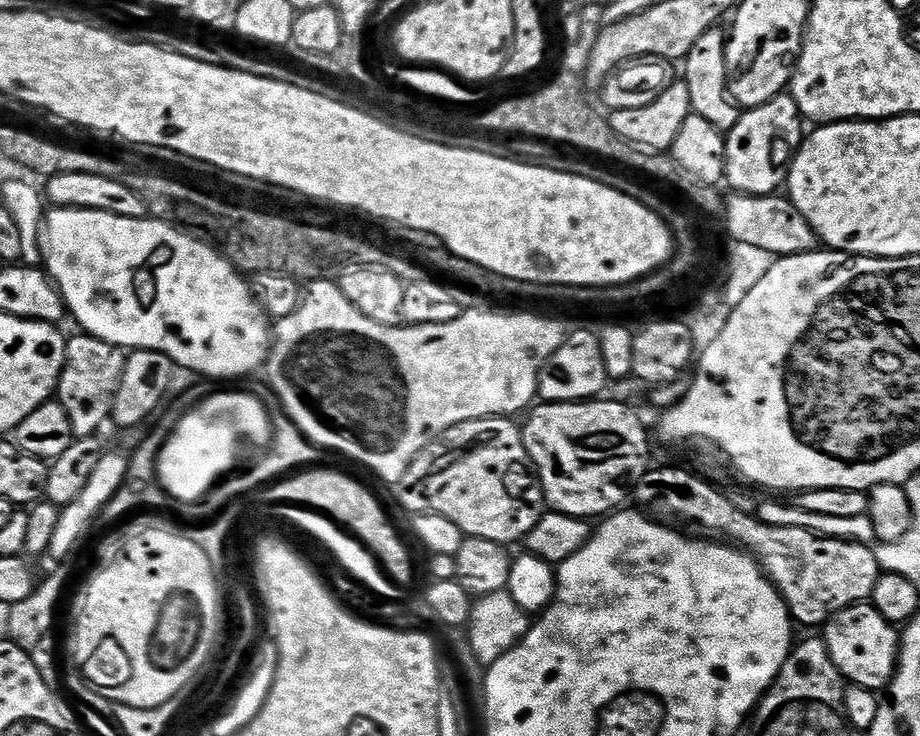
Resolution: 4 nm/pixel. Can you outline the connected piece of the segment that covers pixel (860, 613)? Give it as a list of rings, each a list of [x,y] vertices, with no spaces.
[[[865,602],[842,610],[837,616],[828,619],[828,623],[823,625],[822,632],[824,632],[822,633],[824,645],[834,666],[849,685],[884,690],[892,683],[892,675],[896,672],[896,658],[900,655],[900,636],[897,629],[878,614],[873,604]]]

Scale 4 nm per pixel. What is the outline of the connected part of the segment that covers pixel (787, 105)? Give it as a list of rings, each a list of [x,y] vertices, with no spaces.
[[[790,94],[778,95],[762,106],[747,109],[737,124],[726,134],[724,141],[726,146],[724,180],[732,187],[731,191],[745,196],[771,196],[779,193],[785,187],[794,150],[799,148],[802,143],[800,124],[802,125],[802,117]]]

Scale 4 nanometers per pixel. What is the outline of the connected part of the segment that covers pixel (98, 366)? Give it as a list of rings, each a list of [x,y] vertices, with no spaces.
[[[87,334],[79,335],[68,340],[58,389],[58,402],[70,417],[72,434],[76,438],[96,436],[99,428],[104,423],[109,423],[112,415],[112,399],[116,397],[116,387],[120,385],[125,357],[125,353],[112,344]]]

